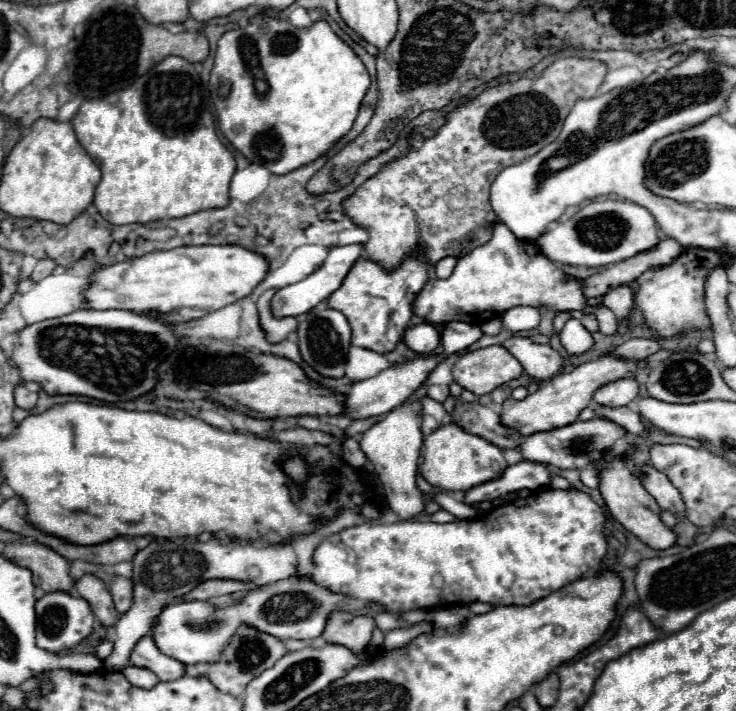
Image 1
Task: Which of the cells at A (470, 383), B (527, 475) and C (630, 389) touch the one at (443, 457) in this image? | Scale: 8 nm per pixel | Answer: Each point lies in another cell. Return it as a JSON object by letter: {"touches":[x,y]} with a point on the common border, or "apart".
{"A":"apart","B":{"touches":[487,480]},"C":"apart"}

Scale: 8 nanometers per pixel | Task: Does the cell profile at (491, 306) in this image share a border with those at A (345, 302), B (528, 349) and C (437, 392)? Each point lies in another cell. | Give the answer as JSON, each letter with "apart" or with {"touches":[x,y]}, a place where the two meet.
{"A":{"touches":[417,295]},"B":"apart","C":"apart"}

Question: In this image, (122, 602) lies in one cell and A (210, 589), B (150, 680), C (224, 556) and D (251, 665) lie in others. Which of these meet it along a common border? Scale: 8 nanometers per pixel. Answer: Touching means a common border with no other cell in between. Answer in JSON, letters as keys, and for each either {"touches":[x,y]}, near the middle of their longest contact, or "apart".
{"A":"apart","B":"apart","C":{"touches":[133,599]},"D":"apart"}

